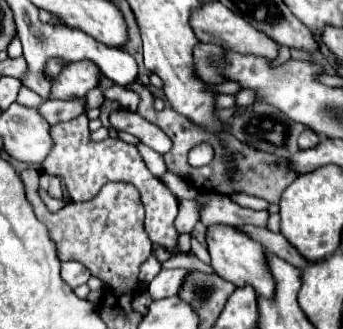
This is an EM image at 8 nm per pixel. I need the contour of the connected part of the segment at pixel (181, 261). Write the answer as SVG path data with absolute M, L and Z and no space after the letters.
M176 255L162 263L163 269L185 268L187 270L197 270L204 273L212 273L211 265L200 261L195 255Z

